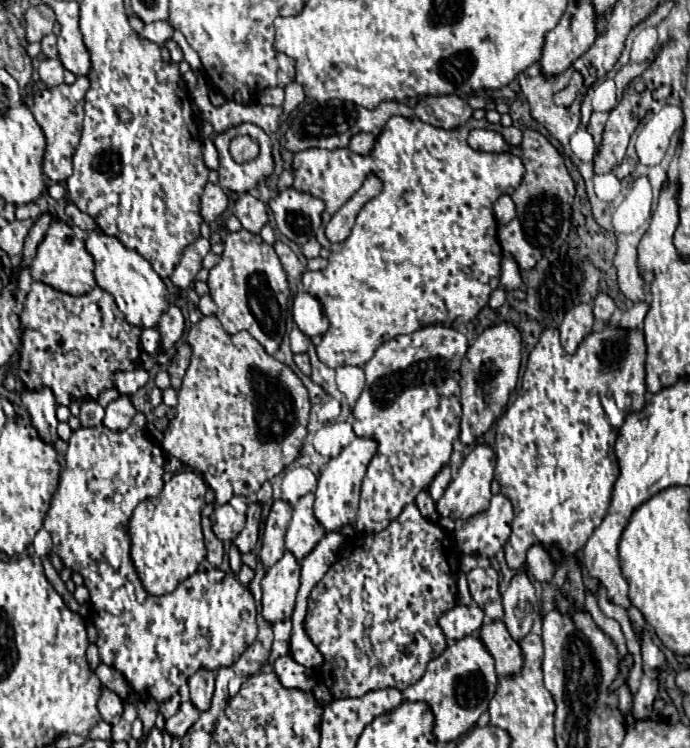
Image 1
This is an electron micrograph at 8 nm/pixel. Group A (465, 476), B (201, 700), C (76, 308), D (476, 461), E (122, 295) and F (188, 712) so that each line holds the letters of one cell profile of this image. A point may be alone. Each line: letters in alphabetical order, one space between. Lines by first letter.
A D
B
C
E
F

